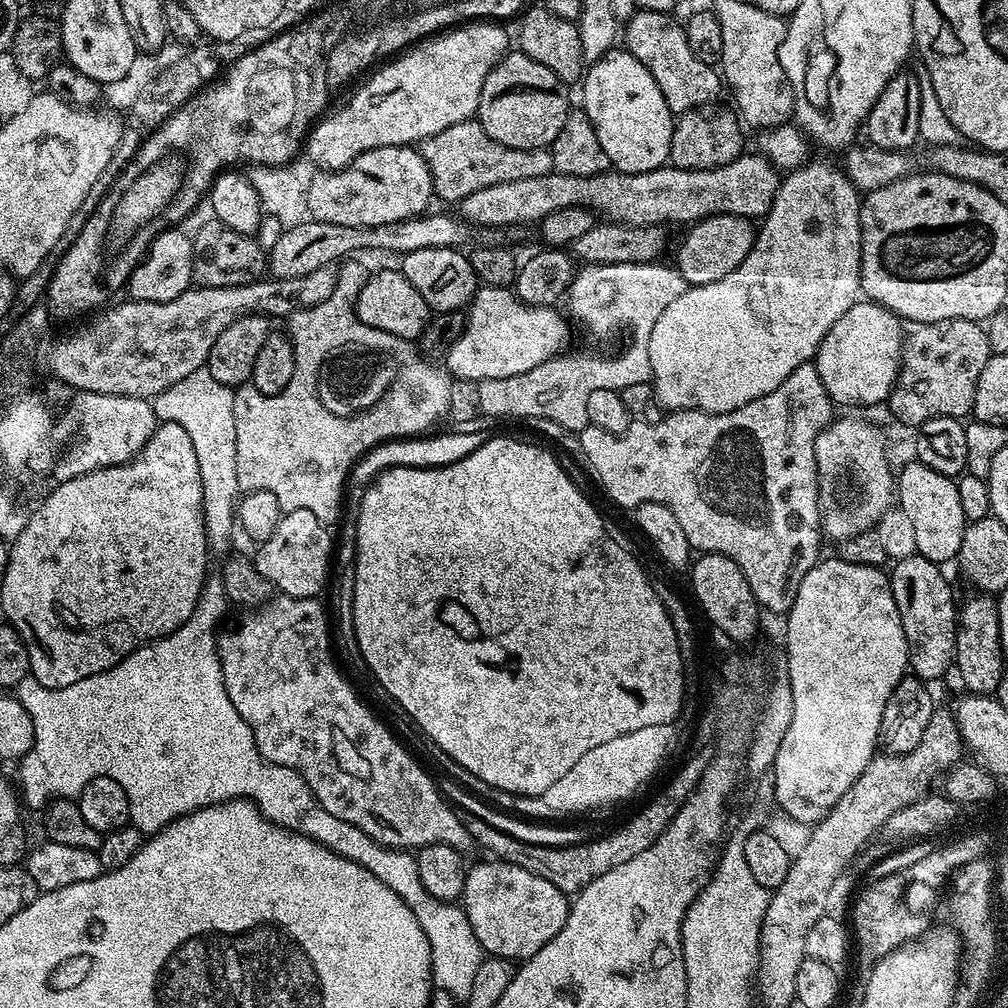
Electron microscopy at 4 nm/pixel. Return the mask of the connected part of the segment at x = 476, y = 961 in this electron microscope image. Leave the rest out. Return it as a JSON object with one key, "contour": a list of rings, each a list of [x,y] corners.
{"contour":[[[209,575],[204,581],[204,588],[200,592],[198,602],[194,606],[194,614],[190,614],[190,618],[186,618],[186,622],[182,622],[182,626],[178,626],[178,630],[174,630],[168,636],[163,636],[160,640],[154,640],[150,644],[143,644],[142,647],[134,649],[130,655],[119,660],[110,670],[106,670],[102,674],[94,674],[90,678],[82,678],[82,682],[74,682],[74,686],[66,686],[65,688],[47,688],[42,686],[42,682],[38,682],[38,678],[34,678],[30,674],[26,678],[22,678],[22,682],[17,684],[14,689],[14,695],[16,699],[22,702],[22,706],[26,706],[26,714],[30,714],[30,722],[34,722],[33,746],[18,761],[18,767],[20,767],[18,792],[22,797],[23,803],[27,807],[29,804],[32,808],[43,810],[52,803],[54,798],[72,800],[79,797],[82,789],[94,778],[102,778],[103,776],[114,778],[114,782],[118,782],[118,786],[122,786],[122,790],[126,790],[126,798],[130,802],[131,827],[136,828],[142,834],[155,834],[164,829],[170,822],[174,822],[178,817],[189,816],[191,812],[196,812],[199,808],[206,808],[211,804],[224,804],[228,800],[251,800],[256,805],[257,810],[270,823],[278,825],[280,828],[289,828],[291,832],[296,832],[299,836],[308,836],[312,840],[318,841],[319,844],[325,844],[332,852],[336,852],[348,860],[356,860],[366,870],[370,870],[375,874],[383,884],[390,886],[390,890],[394,890],[394,894],[401,896],[406,902],[406,906],[410,906],[414,918],[418,918],[418,926],[422,926],[422,930],[428,939],[430,954],[432,955],[433,985],[437,989],[448,991],[457,1001],[463,1002],[470,994],[470,986],[474,986],[474,974],[478,974],[478,966],[486,959],[486,953],[480,947],[478,938],[474,938],[474,930],[470,926],[470,918],[466,918],[463,907],[459,903],[439,900],[439,898],[430,894],[430,890],[425,886],[418,874],[418,862],[411,851],[382,846],[378,842],[374,842],[374,838],[362,834],[362,830],[358,830],[358,826],[350,826],[350,822],[342,822],[342,818],[334,818],[334,814],[330,814],[330,810],[326,810],[317,802],[308,783],[294,769],[271,764],[270,761],[261,756],[260,751],[256,748],[254,734],[250,730],[250,726],[246,726],[246,722],[242,722],[238,710],[234,710],[234,702],[230,702],[230,698],[226,694],[226,686],[222,678],[222,670],[220,669],[220,655],[216,652],[216,638],[218,629],[221,627],[220,619],[223,618],[224,611],[229,611],[229,608],[228,597],[224,594],[224,583],[221,582],[219,575]]]}

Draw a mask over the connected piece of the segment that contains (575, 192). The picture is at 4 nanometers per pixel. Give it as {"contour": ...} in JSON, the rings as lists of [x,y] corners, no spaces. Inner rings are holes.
{"contour":[[[742,154],[734,162],[726,162],[726,166],[718,166],[710,170],[682,170],[681,168],[674,168],[665,166],[662,168],[655,168],[649,172],[618,172],[609,170],[603,172],[598,176],[563,176],[560,172],[553,171],[548,176],[542,178],[522,178],[518,182],[498,182],[498,186],[486,186],[486,190],[474,190],[474,194],[470,194],[465,200],[459,201],[458,212],[463,216],[469,225],[475,226],[477,229],[489,228],[495,230],[498,228],[510,228],[513,226],[532,226],[535,225],[542,218],[546,218],[546,214],[554,214],[554,210],[566,210],[566,206],[582,206],[583,208],[592,209],[593,213],[602,215],[609,221],[617,224],[629,224],[630,226],[650,226],[651,224],[658,224],[661,226],[673,226],[672,224],[684,224],[683,226],[691,225],[698,220],[705,220],[708,216],[743,216],[745,218],[763,218],[767,216],[770,206],[776,197],[776,191],[780,189],[780,181],[782,179],[781,173],[778,171],[775,164],[771,164],[766,157],[759,154]]]}

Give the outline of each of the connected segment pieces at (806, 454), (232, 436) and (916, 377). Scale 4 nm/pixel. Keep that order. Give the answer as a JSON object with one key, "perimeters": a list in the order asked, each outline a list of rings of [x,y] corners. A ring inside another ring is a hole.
{"perimeters":[[[[809,362],[798,366],[798,370],[794,370],[794,374],[790,374],[790,378],[786,378],[786,382],[782,382],[782,386],[778,386],[778,390],[770,390],[770,394],[754,398],[754,402],[746,402],[746,406],[742,406],[738,410],[699,412],[695,408],[685,412],[669,411],[661,420],[653,424],[641,420],[632,420],[621,436],[615,436],[606,430],[595,428],[589,423],[579,432],[579,436],[582,451],[587,462],[589,462],[587,471],[600,483],[601,490],[618,507],[635,510],[639,504],[646,502],[658,502],[662,506],[666,506],[674,513],[674,518],[678,518],[682,530],[686,530],[686,538],[693,550],[700,554],[706,552],[722,554],[733,560],[738,566],[738,570],[742,570],[742,574],[746,574],[746,582],[750,582],[750,590],[761,609],[765,613],[780,612],[780,614],[786,614],[792,609],[798,598],[798,586],[802,586],[802,578],[806,578],[808,571],[818,563],[822,556],[820,553],[820,540],[822,541],[820,499],[818,498],[818,474],[816,473],[814,444],[820,431],[832,423],[834,419],[832,411],[834,411],[834,405],[831,398],[828,397],[826,386],[822,386],[822,378],[818,378],[815,363]]],[[[205,366],[194,370],[194,374],[186,374],[182,382],[174,382],[166,390],[162,390],[151,401],[154,414],[161,421],[178,422],[186,434],[190,434],[190,442],[194,442],[194,455],[198,458],[198,478],[202,484],[202,510],[204,511],[204,533],[208,539],[209,549],[213,553],[227,553],[232,544],[232,528],[237,527],[236,505],[242,489],[238,482],[238,433],[234,427],[234,391],[222,382],[214,379],[214,374]]],[[[943,320],[913,327],[904,341],[900,373],[888,395],[886,408],[911,426],[930,422],[930,418],[967,417],[972,410],[978,378],[982,378],[982,370],[986,370],[991,355],[984,328],[977,321]]]]}

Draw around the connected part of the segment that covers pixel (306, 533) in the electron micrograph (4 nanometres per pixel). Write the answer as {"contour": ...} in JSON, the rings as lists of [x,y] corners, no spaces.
{"contour":[[[294,510],[281,515],[274,534],[255,549],[254,563],[258,574],[277,593],[294,598],[316,598],[325,591],[330,580],[330,565],[334,560],[334,536],[310,510]]]}

